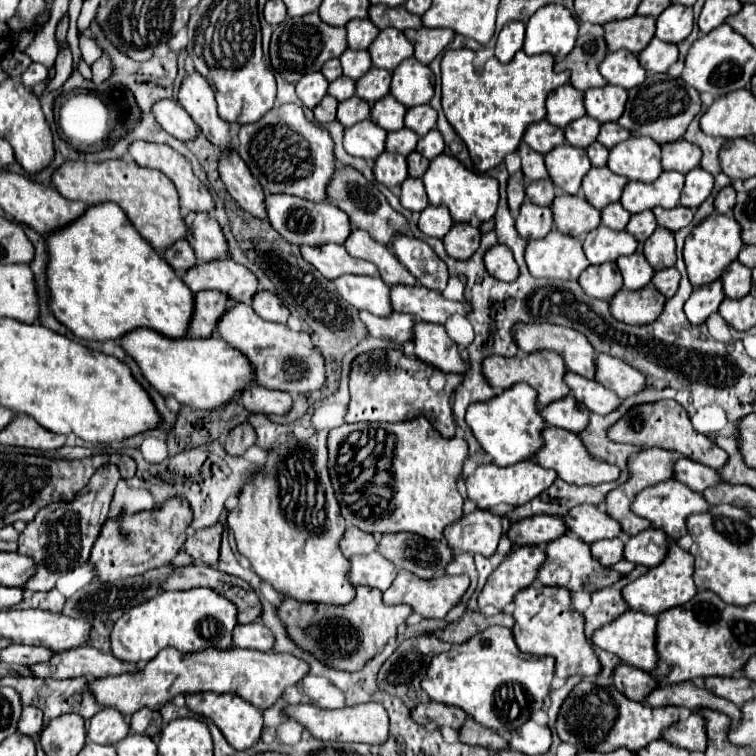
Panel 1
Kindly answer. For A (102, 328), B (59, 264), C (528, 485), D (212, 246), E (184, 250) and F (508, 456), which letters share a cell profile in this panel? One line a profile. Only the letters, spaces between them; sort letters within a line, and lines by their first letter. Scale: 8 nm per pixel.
A B
C
D
E
F

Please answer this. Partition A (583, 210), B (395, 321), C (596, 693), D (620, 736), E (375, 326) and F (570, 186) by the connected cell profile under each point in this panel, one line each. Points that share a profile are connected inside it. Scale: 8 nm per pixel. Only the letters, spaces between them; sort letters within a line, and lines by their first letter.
A
B E
C D
F

